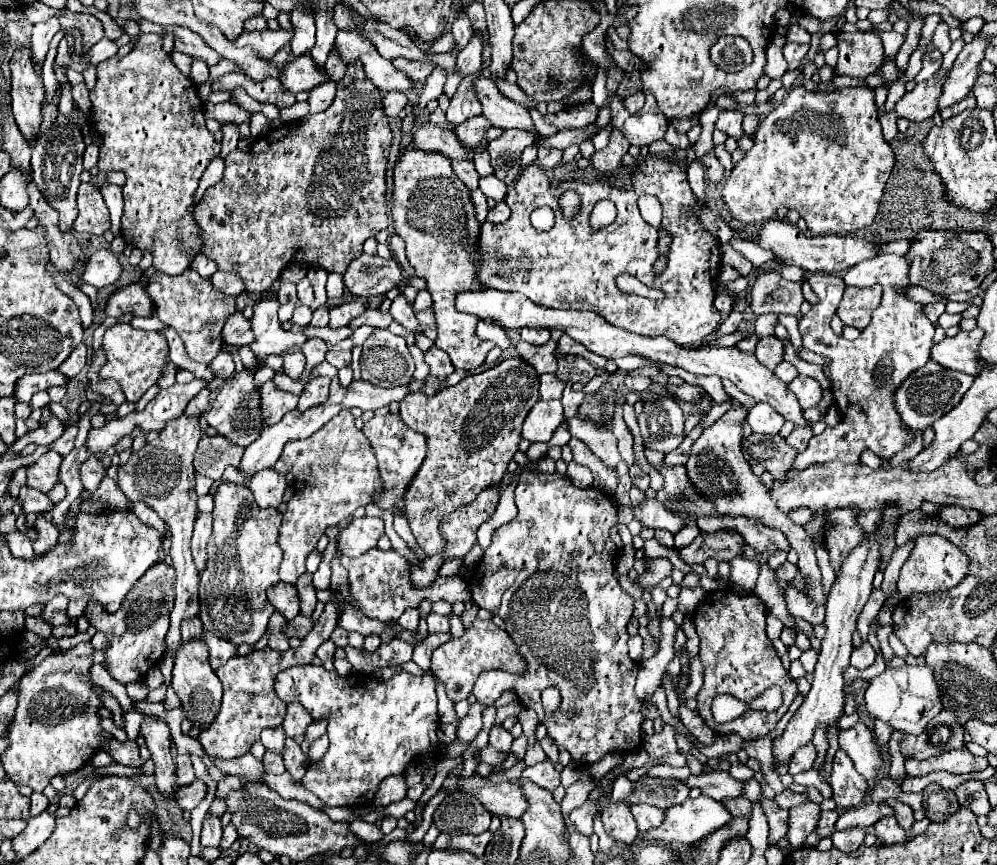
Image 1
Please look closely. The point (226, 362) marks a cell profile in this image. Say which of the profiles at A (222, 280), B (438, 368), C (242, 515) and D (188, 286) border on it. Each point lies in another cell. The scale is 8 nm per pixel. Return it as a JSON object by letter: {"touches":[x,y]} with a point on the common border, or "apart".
{"A":"apart","B":"apart","C":"apart","D":{"touches":[215,357]}}

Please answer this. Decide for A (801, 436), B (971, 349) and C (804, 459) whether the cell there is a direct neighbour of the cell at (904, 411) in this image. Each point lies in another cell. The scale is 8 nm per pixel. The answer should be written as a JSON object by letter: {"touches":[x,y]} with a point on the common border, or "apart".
{"A":"apart","B":{"touches":[950,368]},"C":{"touches":[898,386]}}

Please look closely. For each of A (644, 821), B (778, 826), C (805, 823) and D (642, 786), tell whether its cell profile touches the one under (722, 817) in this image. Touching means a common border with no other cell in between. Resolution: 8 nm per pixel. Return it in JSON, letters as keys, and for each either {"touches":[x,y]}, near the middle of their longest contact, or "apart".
{"A":{"touches":[657,827]},"B":"apart","C":"apart","D":{"touches":[676,804]}}

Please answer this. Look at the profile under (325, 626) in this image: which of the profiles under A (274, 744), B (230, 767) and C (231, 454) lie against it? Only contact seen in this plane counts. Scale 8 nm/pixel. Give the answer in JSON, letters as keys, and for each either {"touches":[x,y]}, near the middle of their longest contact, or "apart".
{"A":{"touches":[266,728]},"B":{"touches":[230,758]},"C":"apart"}

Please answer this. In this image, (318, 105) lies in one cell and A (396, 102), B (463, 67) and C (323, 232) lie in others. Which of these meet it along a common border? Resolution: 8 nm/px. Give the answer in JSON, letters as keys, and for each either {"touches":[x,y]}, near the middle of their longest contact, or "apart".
{"A":"apart","B":"apart","C":{"touches":[330,104]}}

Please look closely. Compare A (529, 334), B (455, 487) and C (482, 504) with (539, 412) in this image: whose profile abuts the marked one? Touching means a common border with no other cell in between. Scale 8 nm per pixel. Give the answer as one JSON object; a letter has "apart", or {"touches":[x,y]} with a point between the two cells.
{"A":"apart","B":{"touches":[526,416]},"C":"apart"}

